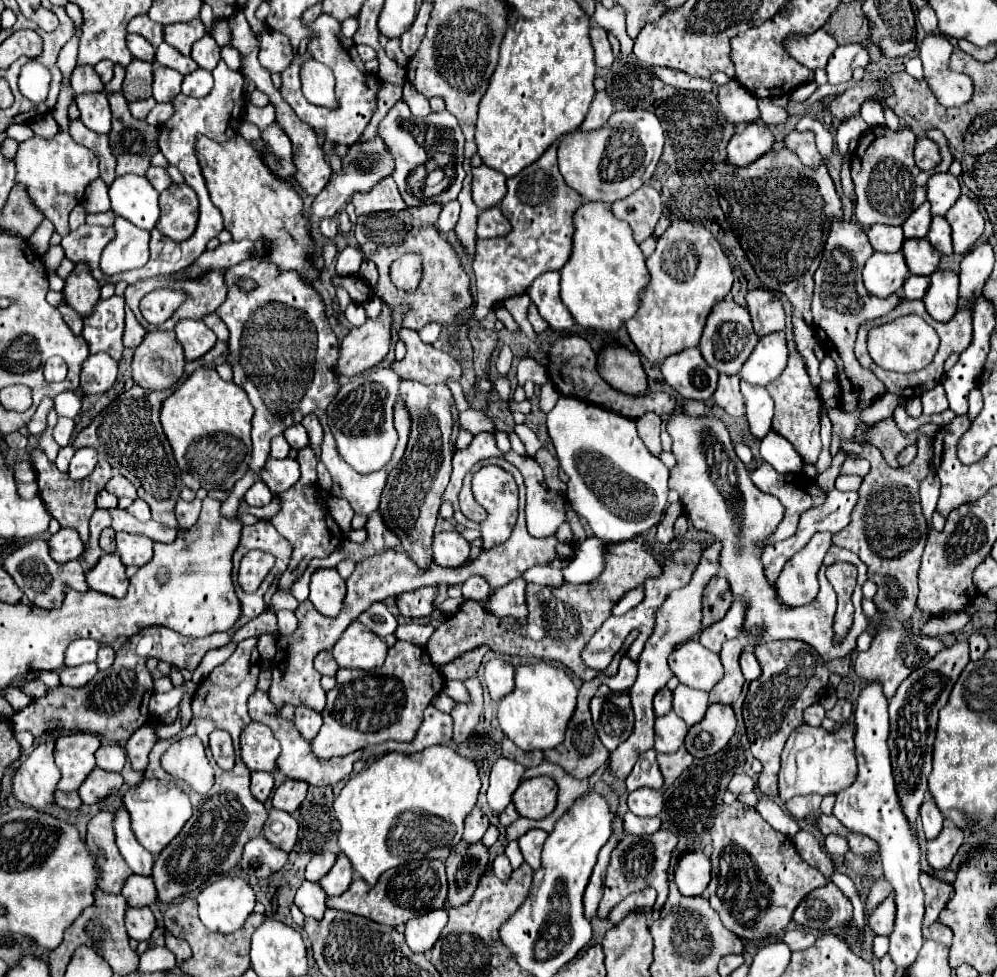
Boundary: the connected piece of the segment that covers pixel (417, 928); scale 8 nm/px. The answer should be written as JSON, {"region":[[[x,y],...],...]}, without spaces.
{"region":[[[437,909],[427,915],[419,915],[407,921],[405,925],[405,939],[411,951],[427,953],[431,951],[433,943],[439,939],[443,927],[447,925],[447,911]]]}

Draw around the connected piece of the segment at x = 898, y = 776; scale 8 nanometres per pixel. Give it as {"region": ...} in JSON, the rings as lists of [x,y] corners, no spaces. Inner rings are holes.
{"region":[[[959,641],[949,649],[937,653],[929,663],[915,669],[897,689],[895,697],[889,701],[889,717],[891,717],[891,733],[889,733],[889,749],[895,783],[899,783],[899,797],[905,809],[907,819],[915,825],[919,805],[927,793],[927,777],[931,773],[931,751],[937,731],[939,711],[947,705],[949,693],[969,663],[969,643]]]}

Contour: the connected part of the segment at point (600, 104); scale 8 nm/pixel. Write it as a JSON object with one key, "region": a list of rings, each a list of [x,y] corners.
{"region":[[[599,91],[589,107],[589,113],[585,117],[585,121],[581,123],[579,129],[589,131],[589,129],[597,129],[603,127],[603,123],[609,119],[609,115],[613,113],[613,103],[609,99],[609,95],[605,91]]]}

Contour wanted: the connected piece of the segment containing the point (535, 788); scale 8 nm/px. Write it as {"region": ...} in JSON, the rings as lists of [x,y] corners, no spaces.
{"region":[[[533,777],[519,785],[513,803],[521,817],[545,819],[557,805],[557,783],[551,777]]]}

